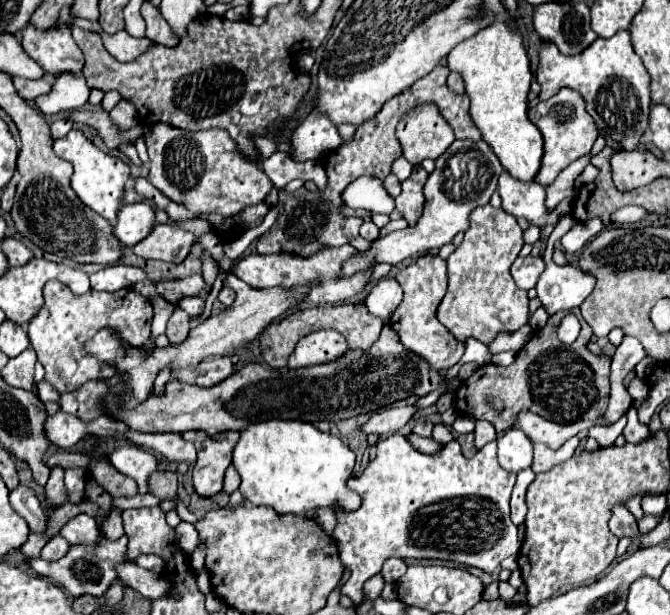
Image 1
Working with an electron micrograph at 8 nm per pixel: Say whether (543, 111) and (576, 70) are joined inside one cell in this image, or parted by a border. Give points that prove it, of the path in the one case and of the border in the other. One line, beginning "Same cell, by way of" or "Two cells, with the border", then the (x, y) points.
Two cells, with the border (541, 101), (549, 100), (562, 88), (569, 88), (580, 93), (584, 99), (586, 110), (594, 119), (599, 133)

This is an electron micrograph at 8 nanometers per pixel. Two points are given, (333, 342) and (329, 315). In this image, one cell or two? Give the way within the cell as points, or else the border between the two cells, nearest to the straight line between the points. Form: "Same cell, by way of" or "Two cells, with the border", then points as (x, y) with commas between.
Two cells, with the border (287, 367), (289, 357), (296, 349), (297, 343), (304, 336), (318, 330), (337, 330), (344, 336), (345, 341), (348, 341), (349, 349)

